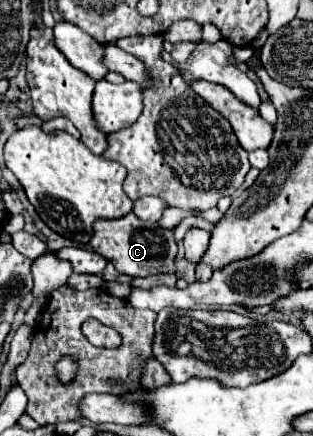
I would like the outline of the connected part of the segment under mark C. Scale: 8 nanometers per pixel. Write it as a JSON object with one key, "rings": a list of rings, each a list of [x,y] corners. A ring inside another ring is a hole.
{"rings":[[[133,212],[115,220],[95,220],[89,246],[105,256],[115,268],[129,276],[151,276],[161,272],[175,272],[177,244],[171,230],[159,228],[155,222],[141,222]]]}

